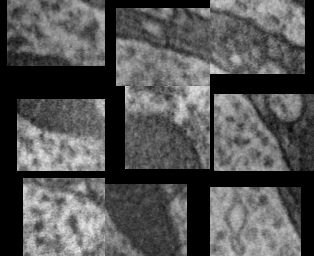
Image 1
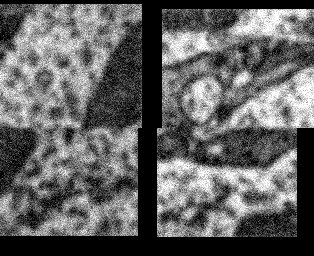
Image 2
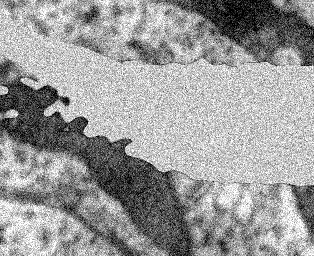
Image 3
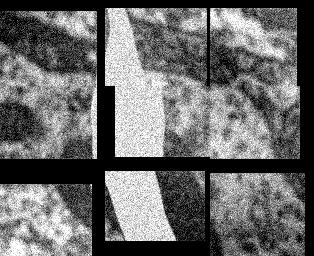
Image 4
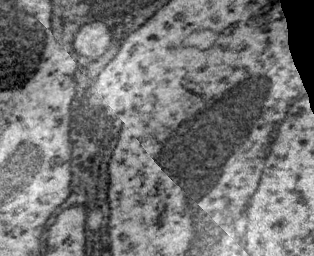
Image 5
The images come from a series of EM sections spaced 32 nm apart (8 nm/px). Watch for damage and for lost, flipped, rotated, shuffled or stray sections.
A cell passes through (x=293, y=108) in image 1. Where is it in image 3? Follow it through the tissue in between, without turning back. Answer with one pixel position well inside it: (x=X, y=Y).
(x=289, y=59)

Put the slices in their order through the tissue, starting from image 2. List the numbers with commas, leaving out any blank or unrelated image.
2, 4, 1, 5, 3

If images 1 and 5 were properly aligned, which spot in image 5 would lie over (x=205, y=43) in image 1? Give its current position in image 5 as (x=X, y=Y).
(x=92, y=169)

